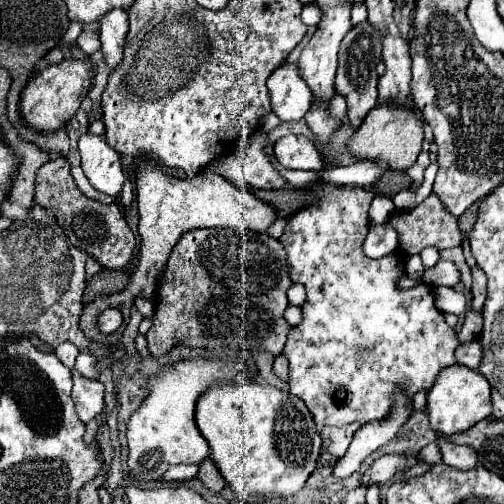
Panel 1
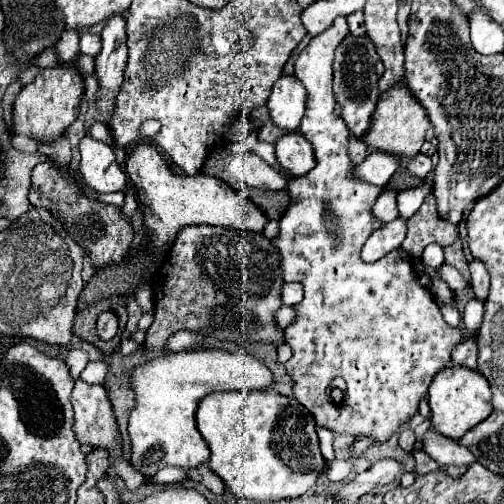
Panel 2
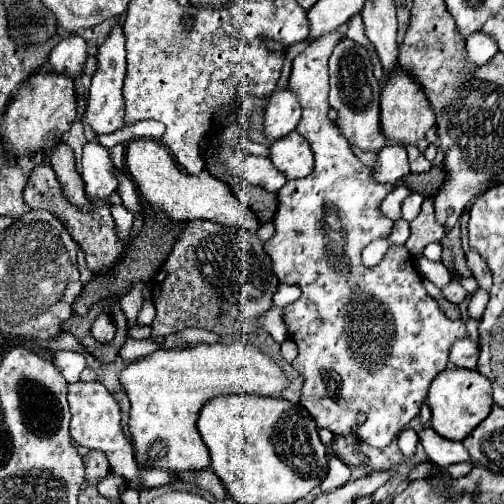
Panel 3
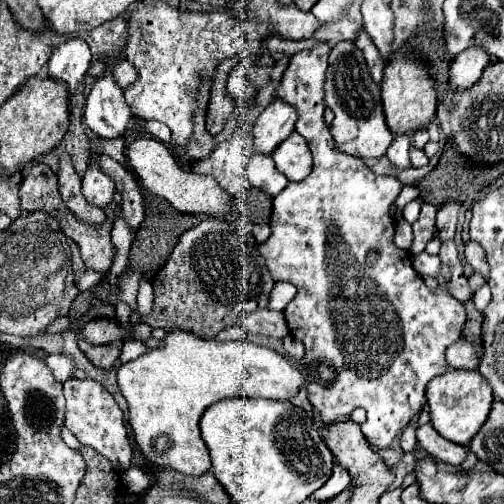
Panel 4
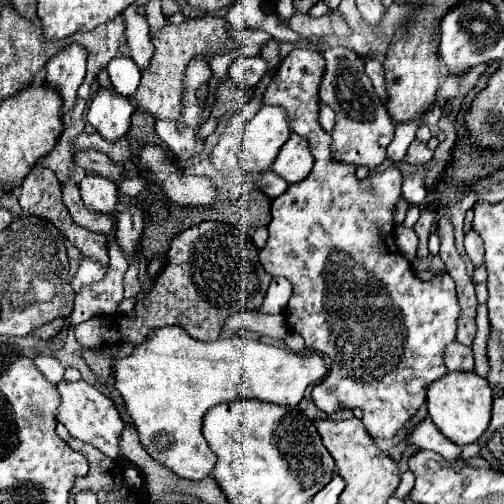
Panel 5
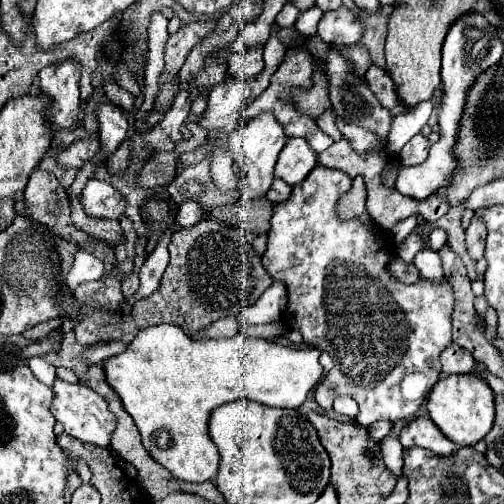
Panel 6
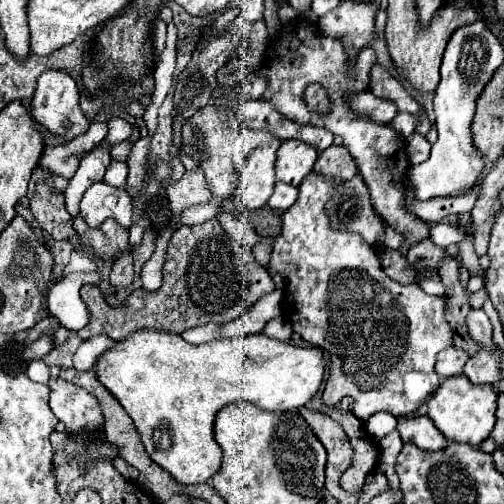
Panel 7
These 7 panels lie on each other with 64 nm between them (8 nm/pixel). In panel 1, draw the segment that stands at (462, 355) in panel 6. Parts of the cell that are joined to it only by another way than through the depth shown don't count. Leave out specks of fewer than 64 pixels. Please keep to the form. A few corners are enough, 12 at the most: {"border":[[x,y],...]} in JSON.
{"border":[[478,340],[456,348],[456,362],[478,370],[482,346]]}

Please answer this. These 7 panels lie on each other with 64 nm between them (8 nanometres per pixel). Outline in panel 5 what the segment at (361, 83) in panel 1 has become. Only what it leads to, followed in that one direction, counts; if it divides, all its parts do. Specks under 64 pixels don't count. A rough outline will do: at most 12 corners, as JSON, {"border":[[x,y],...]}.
{"border":[[348,48],[320,50],[332,160],[376,168],[394,120]]}

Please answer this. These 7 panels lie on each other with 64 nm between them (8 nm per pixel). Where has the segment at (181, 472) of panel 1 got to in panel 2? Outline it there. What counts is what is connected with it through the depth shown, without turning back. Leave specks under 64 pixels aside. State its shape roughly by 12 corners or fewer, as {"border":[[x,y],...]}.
{"border":[[162,468],[150,482],[154,484],[176,484],[186,478],[188,470]]}

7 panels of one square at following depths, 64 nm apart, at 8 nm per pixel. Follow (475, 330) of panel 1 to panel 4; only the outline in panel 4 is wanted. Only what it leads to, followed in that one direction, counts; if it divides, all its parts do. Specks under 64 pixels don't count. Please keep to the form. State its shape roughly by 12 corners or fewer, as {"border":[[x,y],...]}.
{"border":[[482,286],[474,292],[476,310],[484,310],[490,302],[490,288]]}

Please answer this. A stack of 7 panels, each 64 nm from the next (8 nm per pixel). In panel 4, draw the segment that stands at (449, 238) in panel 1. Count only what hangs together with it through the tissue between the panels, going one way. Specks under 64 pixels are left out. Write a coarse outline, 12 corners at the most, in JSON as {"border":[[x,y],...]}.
{"border":[[422,204],[420,218],[412,224],[410,252],[424,252],[436,236],[436,206]]}

